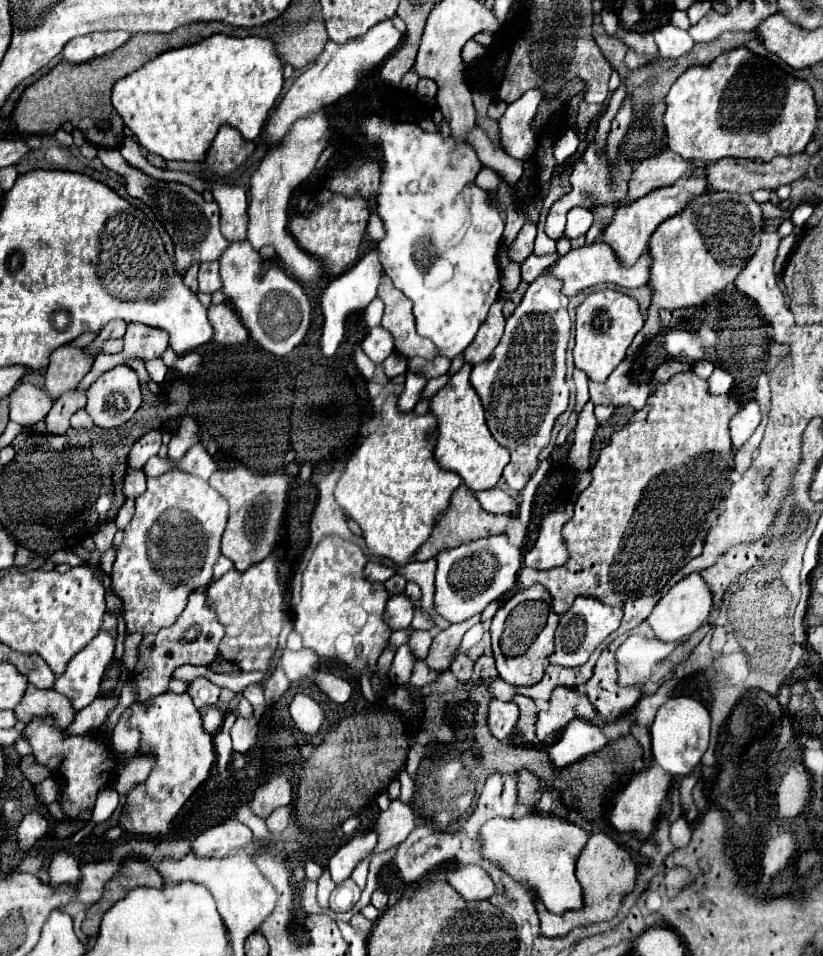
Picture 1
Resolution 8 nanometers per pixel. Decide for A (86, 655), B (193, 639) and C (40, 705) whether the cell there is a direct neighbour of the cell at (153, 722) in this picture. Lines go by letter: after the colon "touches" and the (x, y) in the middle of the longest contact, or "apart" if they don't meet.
A: apart
B: touches (150, 698)
C: apart

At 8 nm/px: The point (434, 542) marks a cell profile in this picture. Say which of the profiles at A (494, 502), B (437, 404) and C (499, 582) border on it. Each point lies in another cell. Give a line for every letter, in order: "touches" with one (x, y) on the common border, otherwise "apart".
A: touches (490, 512)
B: touches (469, 487)
C: touches (467, 541)

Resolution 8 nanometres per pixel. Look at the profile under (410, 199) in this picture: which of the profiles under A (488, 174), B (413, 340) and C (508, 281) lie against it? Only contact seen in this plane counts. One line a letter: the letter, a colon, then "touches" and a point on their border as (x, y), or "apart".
A: touches (476, 184)
B: touches (412, 312)
C: touches (499, 278)

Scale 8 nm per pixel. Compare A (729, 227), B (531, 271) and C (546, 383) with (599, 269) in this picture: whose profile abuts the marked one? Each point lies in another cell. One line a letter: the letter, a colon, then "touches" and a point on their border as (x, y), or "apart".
A: touches (651, 265)
B: touches (553, 263)
C: touches (560, 281)

